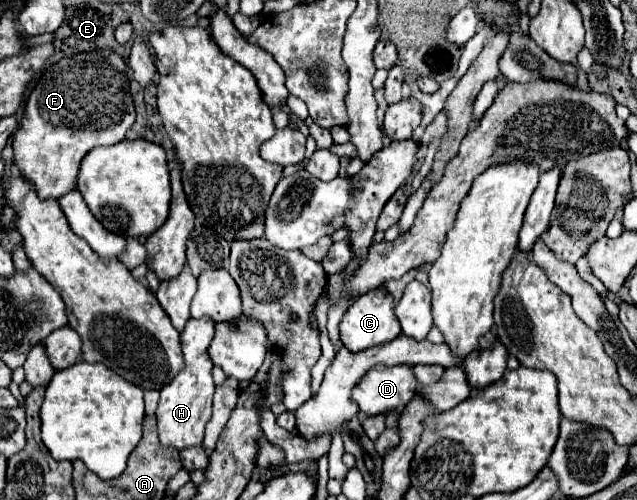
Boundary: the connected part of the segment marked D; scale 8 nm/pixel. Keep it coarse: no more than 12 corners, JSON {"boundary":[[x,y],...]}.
{"boundary":[[411,365],[367,371],[353,389],[365,415],[401,411],[417,393]]}

